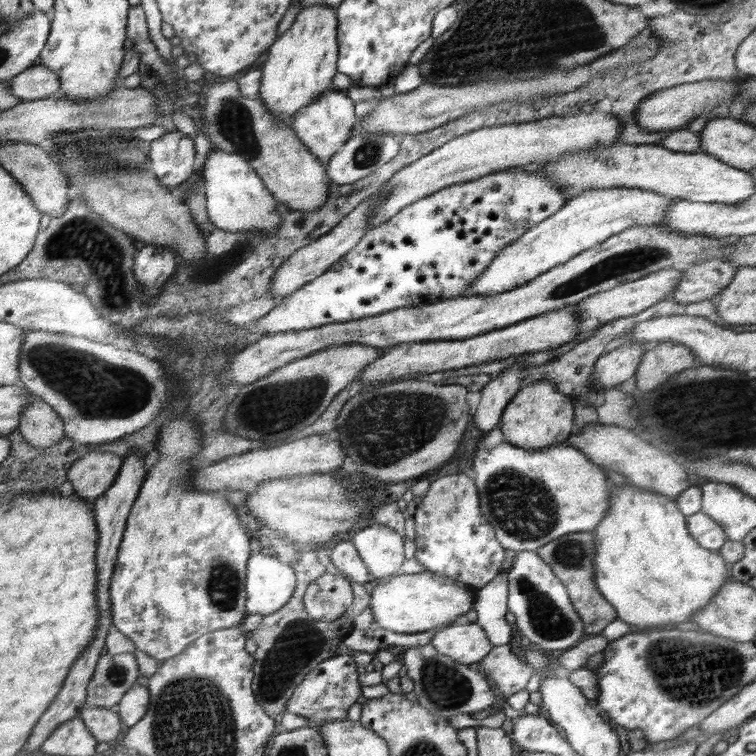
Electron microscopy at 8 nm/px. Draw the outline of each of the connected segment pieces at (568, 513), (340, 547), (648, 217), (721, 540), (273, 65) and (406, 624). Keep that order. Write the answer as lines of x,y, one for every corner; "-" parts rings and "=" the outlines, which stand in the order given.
481,438
471,468
476,472
477,488
482,488
481,512
498,528
497,539
506,544
508,552
537,552
561,536
594,531
610,510
606,474
570,444
538,450
502,441
490,447
=
344,539
336,543
336,546
330,550
333,565
338,573
349,580
365,584
368,581
368,570
366,570
365,561
360,560
357,548
350,539
=
599,188
582,191
580,195
569,199
556,214
532,227
498,252
493,263
470,285
469,294
498,295
521,287
522,284
550,271
550,268
565,264
573,259
573,256
604,243
627,228
636,225
653,227
665,218
673,201
671,196
639,188
=
701,510
690,515
689,529
694,540
703,548
714,553
720,553
721,549
728,542
728,534
709,514
=
310,6
302,8
290,29
270,47
269,60
261,69
261,97
282,124
294,118
298,111
312,104
324,91
332,86
336,74
336,60
339,60
337,36
339,21
337,9
333,6
=
430,571
392,575
386,582
378,583
370,593
368,607
375,624
392,632
406,634
451,624
458,616
464,617
476,603
476,593
472,588

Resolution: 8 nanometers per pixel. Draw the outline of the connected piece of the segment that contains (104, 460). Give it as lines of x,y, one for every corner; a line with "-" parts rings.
93,452
70,469
76,494
95,501
114,486
125,466
125,457
113,452

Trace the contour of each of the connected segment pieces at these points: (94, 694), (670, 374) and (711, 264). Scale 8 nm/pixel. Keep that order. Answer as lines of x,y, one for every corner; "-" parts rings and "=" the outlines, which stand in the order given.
135,653
104,655
98,663
97,675
90,685
86,707
116,707
130,690
137,687
140,678
141,664
=
672,342
651,345
635,374
636,388
642,392
654,390
694,366
697,366
696,356
686,345
=
718,259
684,267
681,283
666,299
675,299
678,304
691,304
717,297
730,285
738,270
736,265

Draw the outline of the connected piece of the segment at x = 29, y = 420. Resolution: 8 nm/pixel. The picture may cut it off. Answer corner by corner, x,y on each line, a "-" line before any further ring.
41,397
30,404
19,428
30,444
49,450
66,439
67,428
61,413

